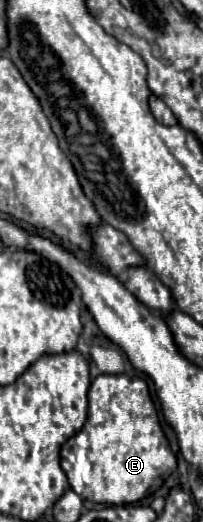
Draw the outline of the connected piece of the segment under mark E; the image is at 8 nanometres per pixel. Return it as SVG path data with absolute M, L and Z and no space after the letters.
M100 374L92 384L90 384L90 390L88 390L88 420L86 424L82 426L82 430L72 436L64 446L62 446L62 470L66 472L68 476L68 482L72 486L72 490L76 494L80 494L80 498L86 498L90 502L100 502L100 504L132 504L132 502L138 502L142 500L150 488L160 480L164 482L174 470L176 470L176 456L172 454L170 446L168 446L168 440L160 428L160 422L158 422L158 412L154 408L154 402L150 398L150 392L148 392L148 384L142 380L142 378L128 378L126 374Z

